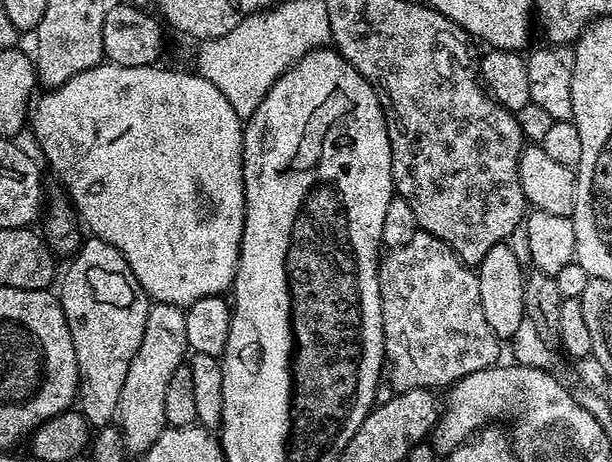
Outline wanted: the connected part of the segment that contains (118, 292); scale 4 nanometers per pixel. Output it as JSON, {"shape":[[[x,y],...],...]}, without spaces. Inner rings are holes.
{"shape":[[[90,236],[82,240],[70,261],[73,262],[66,269],[64,266],[60,278],[59,296],[71,331],[71,343],[75,343],[79,382],[75,405],[90,427],[112,425],[131,359],[135,359],[135,351],[143,343],[151,299],[139,287],[139,279],[135,279],[127,259],[103,239]]]}

